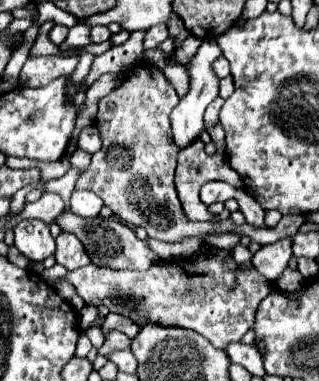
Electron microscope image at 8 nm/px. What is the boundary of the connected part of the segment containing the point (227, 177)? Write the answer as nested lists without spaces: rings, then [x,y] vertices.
[[[197,138],[193,144],[189,144],[187,148],[183,148],[179,152],[179,166],[177,166],[177,172],[175,172],[175,186],[177,186],[177,194],[179,194],[179,200],[183,204],[183,210],[187,214],[189,220],[215,220],[217,214],[213,214],[207,204],[201,202],[199,198],[199,190],[205,182],[209,181],[224,181],[237,188],[242,188],[242,181],[239,174],[227,164],[227,156],[217,152],[213,156],[205,154],[205,144],[201,138]]]

